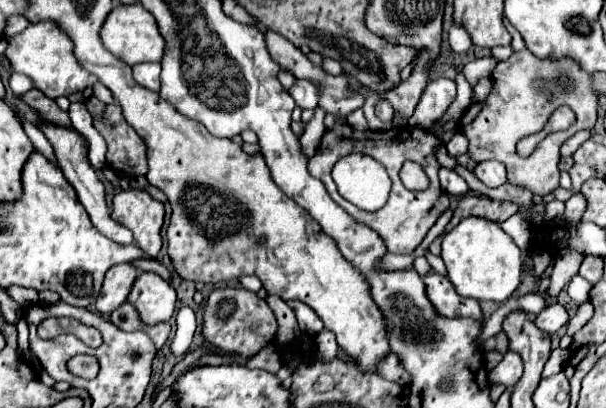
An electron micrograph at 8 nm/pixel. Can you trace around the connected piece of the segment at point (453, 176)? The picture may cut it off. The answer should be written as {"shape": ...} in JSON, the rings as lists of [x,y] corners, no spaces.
{"shape":[[[440,168],[438,170],[438,178],[440,178],[440,188],[446,192],[446,194],[454,194],[454,196],[462,196],[468,192],[468,184],[464,182],[462,176],[458,176],[454,170],[448,170],[448,168]]]}

